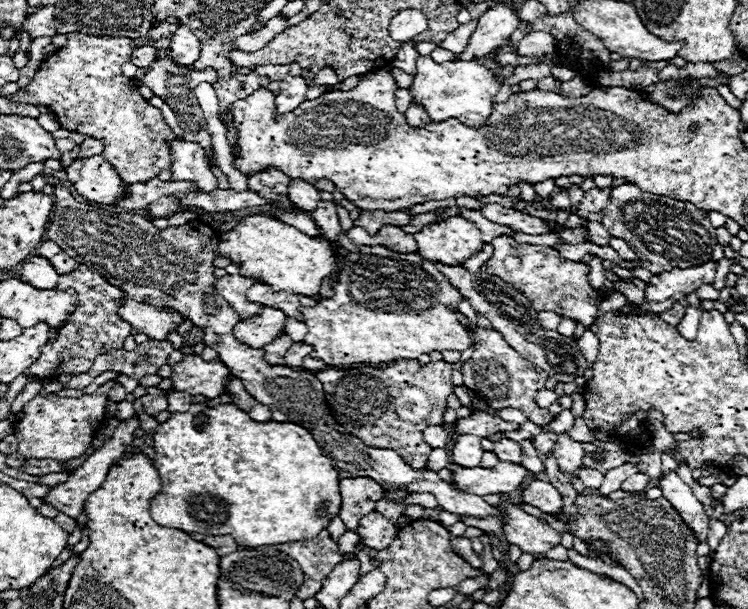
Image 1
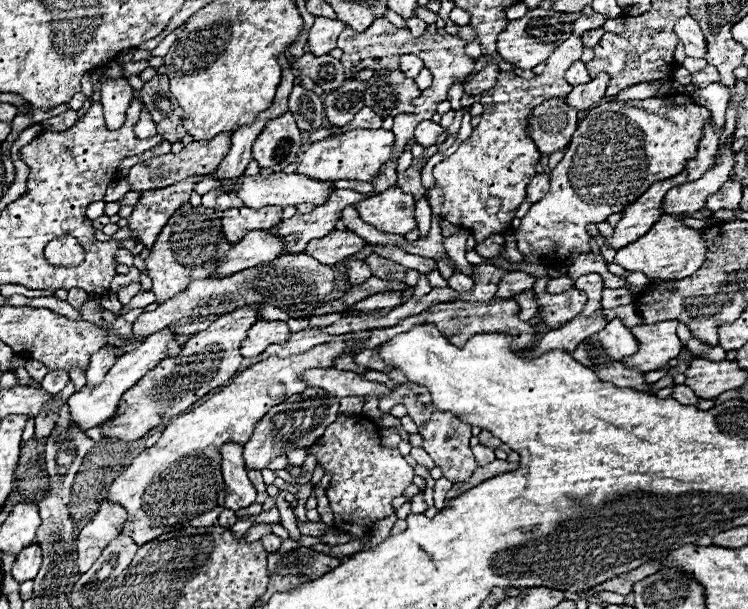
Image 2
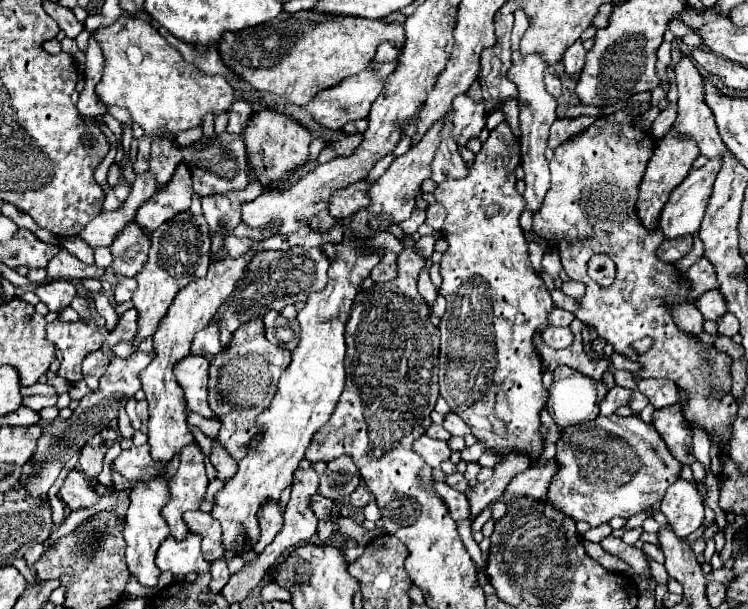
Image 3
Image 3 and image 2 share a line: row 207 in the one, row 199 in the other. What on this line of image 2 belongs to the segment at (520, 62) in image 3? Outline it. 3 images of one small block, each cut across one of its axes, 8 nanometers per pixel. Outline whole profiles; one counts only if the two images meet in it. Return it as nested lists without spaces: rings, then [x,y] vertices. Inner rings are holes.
[[[536,174],[532,178],[532,182],[528,184],[528,200],[534,204],[538,200],[542,200],[542,196],[548,192],[550,188],[550,180],[546,174]]]

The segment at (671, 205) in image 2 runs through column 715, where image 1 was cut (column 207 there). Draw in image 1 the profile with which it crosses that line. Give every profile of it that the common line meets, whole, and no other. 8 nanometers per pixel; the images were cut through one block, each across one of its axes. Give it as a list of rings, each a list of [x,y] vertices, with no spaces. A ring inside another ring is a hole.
[[[182,138],[170,142],[172,146],[172,178],[174,180],[190,180],[200,188],[200,192],[212,192],[218,188],[216,176],[208,166],[204,148],[196,142],[186,142]]]

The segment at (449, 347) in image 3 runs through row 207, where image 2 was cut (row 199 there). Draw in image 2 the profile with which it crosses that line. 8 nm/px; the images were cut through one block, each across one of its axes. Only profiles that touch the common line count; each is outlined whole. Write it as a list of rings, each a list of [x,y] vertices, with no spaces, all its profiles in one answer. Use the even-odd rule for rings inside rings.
[[[570,36],[560,44],[546,60],[546,70],[532,80],[524,80],[510,72],[500,72],[498,88],[482,92],[482,122],[472,130],[470,138],[464,140],[458,150],[438,162],[432,170],[438,188],[444,192],[442,220],[456,226],[470,228],[476,240],[486,240],[490,234],[502,234],[514,218],[518,206],[526,200],[526,184],[536,174],[540,152],[528,136],[528,116],[534,106],[550,98],[566,98],[572,86],[564,74],[570,64],[580,60],[584,46],[580,36]]]

